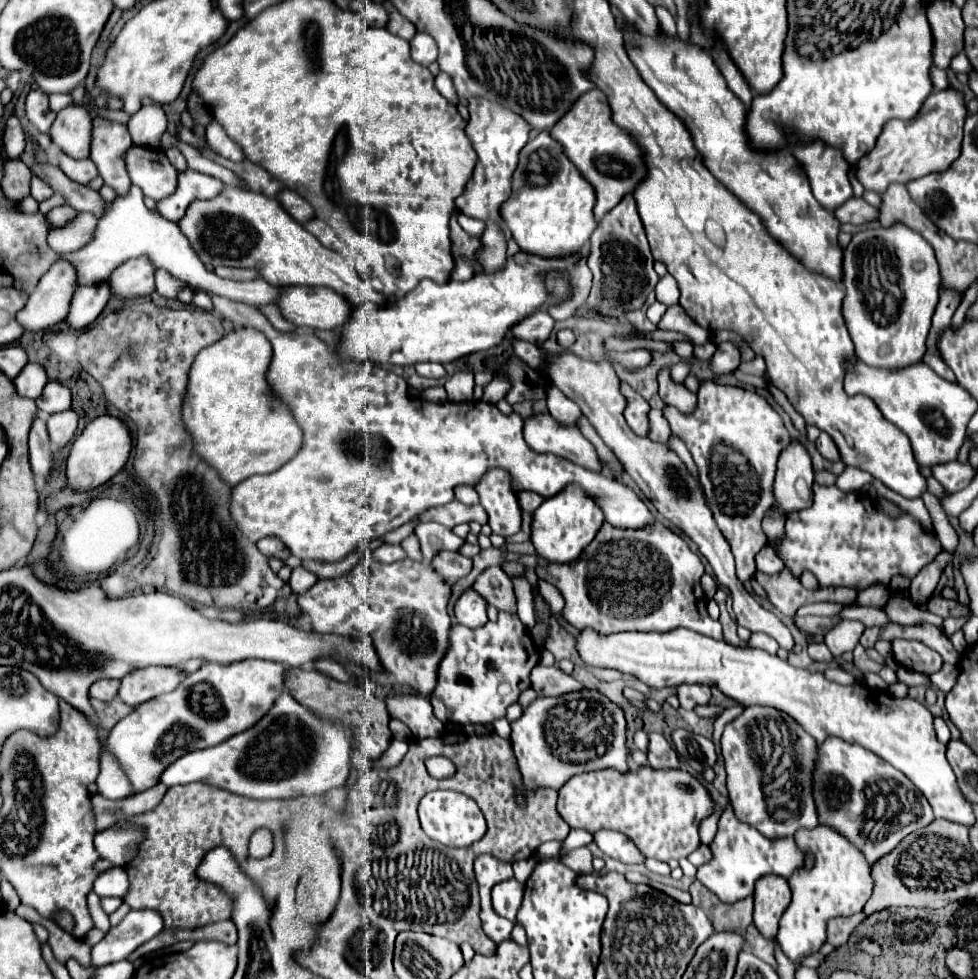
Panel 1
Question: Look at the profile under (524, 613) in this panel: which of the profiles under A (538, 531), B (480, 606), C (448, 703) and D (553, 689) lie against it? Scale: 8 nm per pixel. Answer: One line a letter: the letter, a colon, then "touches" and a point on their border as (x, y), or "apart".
A: apart
B: apart
C: touches (522, 623)
D: apart

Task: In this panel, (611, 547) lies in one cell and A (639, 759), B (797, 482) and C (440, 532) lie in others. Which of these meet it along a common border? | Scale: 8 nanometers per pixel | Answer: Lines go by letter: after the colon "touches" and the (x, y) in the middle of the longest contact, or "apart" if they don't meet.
A: apart
B: apart
C: apart

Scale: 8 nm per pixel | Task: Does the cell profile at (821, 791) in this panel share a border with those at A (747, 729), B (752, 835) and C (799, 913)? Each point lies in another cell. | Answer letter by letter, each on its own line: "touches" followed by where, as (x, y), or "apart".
A: touches (811, 785)
B: apart
C: touches (847, 840)

